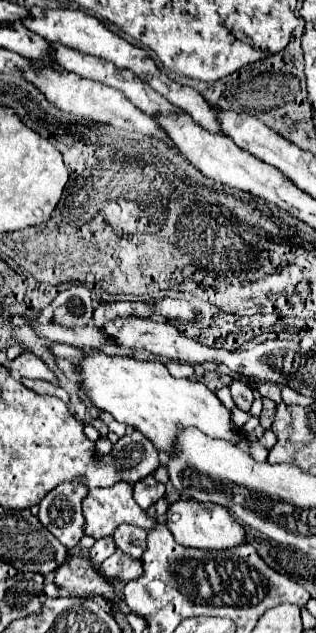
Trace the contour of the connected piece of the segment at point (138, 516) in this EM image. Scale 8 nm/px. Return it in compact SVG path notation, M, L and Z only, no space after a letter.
M125 481L109 489L91 489L83 499L85 535L101 539L111 535L121 523L131 523L141 529L155 527L157 519L149 517L133 499L131 485Z

